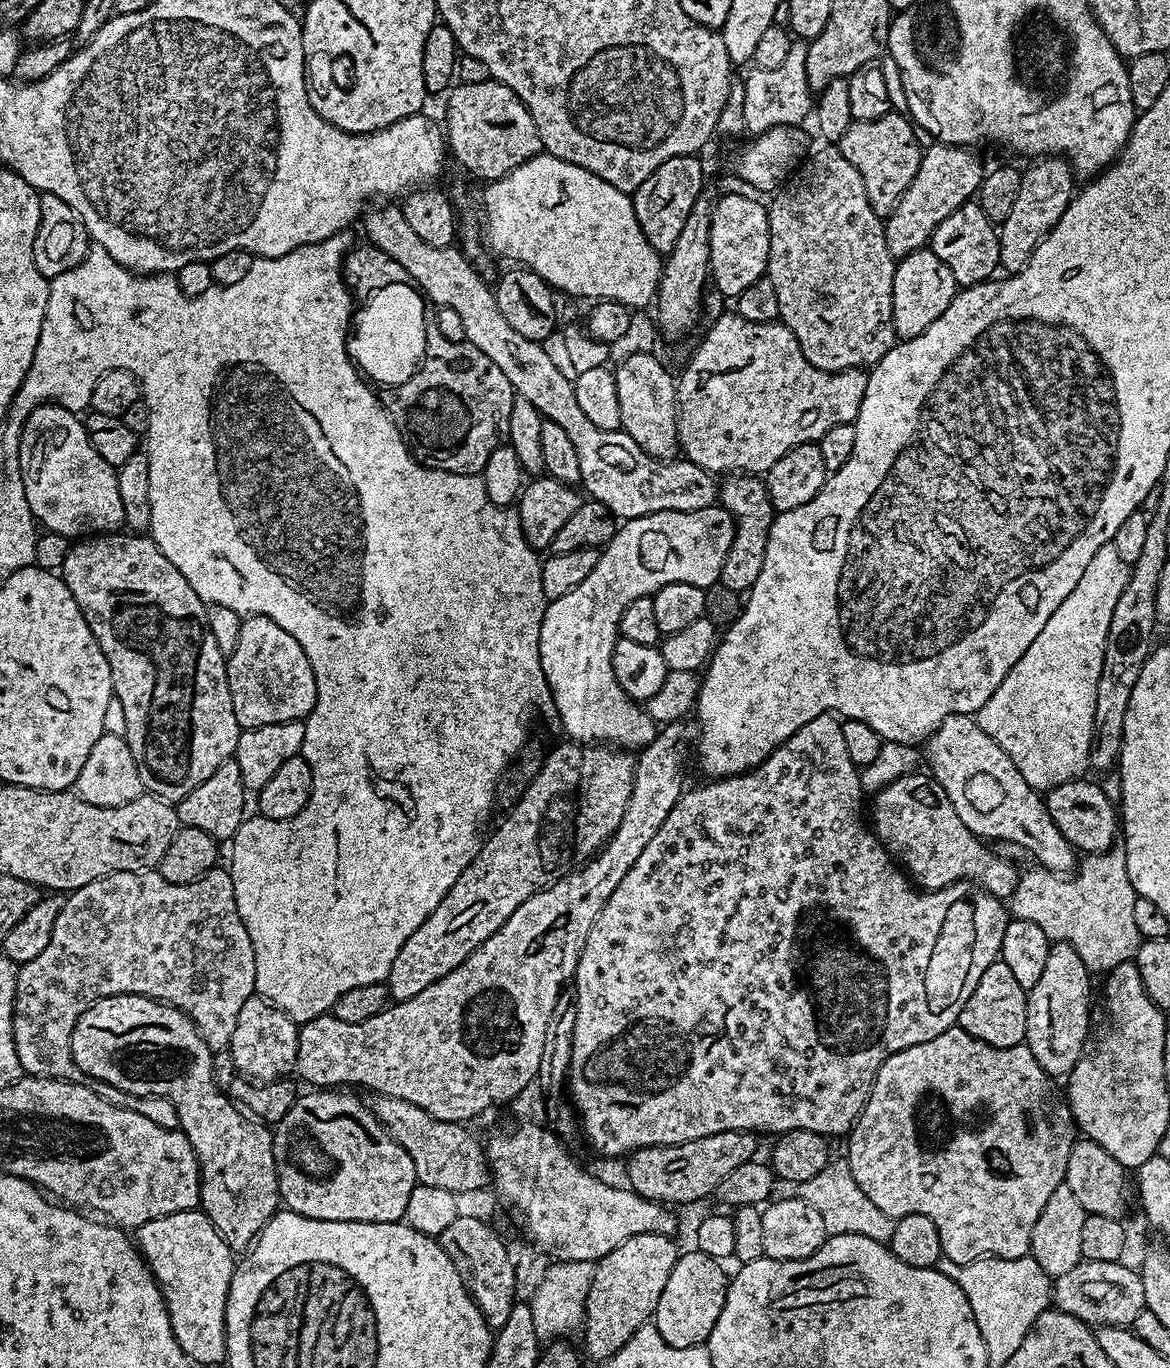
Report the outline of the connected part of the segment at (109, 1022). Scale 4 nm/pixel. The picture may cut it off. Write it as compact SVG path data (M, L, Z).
M107 996L101 1000L96 1000L89 1008L85 1010L78 1018L78 1022L72 1031L72 1057L78 1066L78 1070L85 1077L93 1076L96 1082L100 1084L109 1084L123 1092L129 1092L135 1096L164 1096L174 1106L178 1114L180 1131L184 1133L185 1138L190 1142L194 1154L200 1163L200 1202L199 1207L210 1219L212 1224L218 1229L220 1235L228 1241L229 1244L237 1249L247 1249L256 1243L256 1237L266 1226L266 1222L271 1216L276 1215L281 1207L280 1187L276 1177L276 1163L274 1162L274 1150L272 1149L272 1128L267 1123L259 1119L251 1118L247 1120L238 1109L235 1108L233 1101L219 1088L212 1077L212 1058L214 1053L206 1046L206 1042L198 1034L192 1019L180 1008L175 1008L162 1000L151 1000L149 996Z

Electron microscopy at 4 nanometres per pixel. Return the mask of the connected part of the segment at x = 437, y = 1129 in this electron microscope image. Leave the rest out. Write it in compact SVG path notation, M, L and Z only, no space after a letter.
M375 1093L366 1100L368 1109L380 1119L380 1124L410 1154L414 1162L417 1184L434 1186L438 1190L450 1190L457 1194L476 1192L479 1188L489 1187L490 1169L488 1154L483 1143L480 1144L467 1132L463 1123L439 1121L426 1110L402 1098L388 1097Z

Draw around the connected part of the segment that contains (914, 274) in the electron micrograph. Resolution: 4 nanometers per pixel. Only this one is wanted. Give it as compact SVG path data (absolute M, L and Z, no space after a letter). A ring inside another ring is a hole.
M925 246L909 256L899 257L894 274L894 294L892 295L892 321L900 340L918 338L931 324L938 322L946 314L946 306L955 298L958 285L950 266Z

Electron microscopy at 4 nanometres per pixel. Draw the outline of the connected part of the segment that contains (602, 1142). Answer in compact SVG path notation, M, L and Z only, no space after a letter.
M825 714L806 722L806 726L799 728L791 738L782 742L758 767L751 768L749 772L739 772L737 776L712 778L704 783L708 784L700 784L697 788L689 787L681 795L674 810L670 810L670 814L666 814L666 822L662 822L662 826L658 826L658 834L654 834L654 838L650 838L650 842L646 842L646 850L642 850L642 854L638 854L638 862L634 862L634 866L630 866L630 870L626 870L626 874L622 878L622 882L618 882L614 894L610 894L606 906L602 906L594 926L590 926L590 938L586 938L586 946L577 962L574 987L578 1018L574 1022L574 1046L568 1067L566 1088L572 1091L570 1103L576 1110L582 1136L588 1139L588 1144L594 1151L601 1152L604 1156L624 1158L638 1151L639 1148L649 1148L655 1144L681 1144L690 1142L694 1138L723 1132L783 1134L794 1130L810 1130L825 1138L840 1135L843 1137L845 1134L851 1133L856 1121L860 1119L860 1112L864 1109L868 1095L872 1092L872 1083L876 1081L876 1071L880 1069L880 1065L884 1064L886 1058L890 1058L895 1052L906 1050L918 1042L930 1042L930 1038L938 1038L938 1034L942 1034L959 1021L962 1006L966 1006L970 994L974 994L974 986L978 986L978 978L982 978L982 974L986 974L986 966L990 966L998 959L1002 946L1002 934L1006 934L1010 912L1005 905L1004 908L1000 905L1003 904L1001 897L991 896L986 889L969 879L957 880L955 884L945 888L921 890L914 886L913 881L901 871L897 861L881 844L875 831L866 823L865 813L864 816L860 813L860 796L862 797L860 774L856 765L850 762L850 754L846 751L846 738L842 738L842 723L835 715Z

